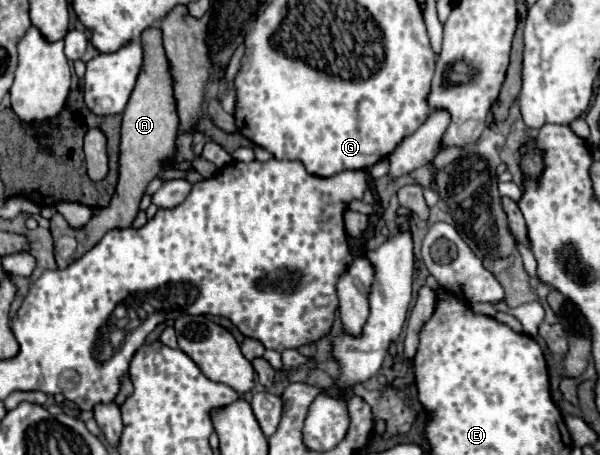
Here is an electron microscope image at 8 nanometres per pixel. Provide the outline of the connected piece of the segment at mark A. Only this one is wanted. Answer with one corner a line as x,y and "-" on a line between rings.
150,27
142,33
142,47
144,47
144,65
138,75
136,87
130,95
130,101
122,113
122,141
120,141
120,175
116,193
106,209
100,211
100,215
92,217
82,229
70,227
60,213
56,213
50,219
50,231
52,235
70,235
76,239
76,249
70,257
64,257
56,251
56,263
60,269
68,267
76,259
80,259
88,249
92,249
110,229
118,227
130,227
130,215
132,221
138,213
140,199
146,191
146,185
160,173
162,161
174,157
174,141
176,141
176,105
172,97
172,79
168,77
168,59
162,49
162,33
158,27

